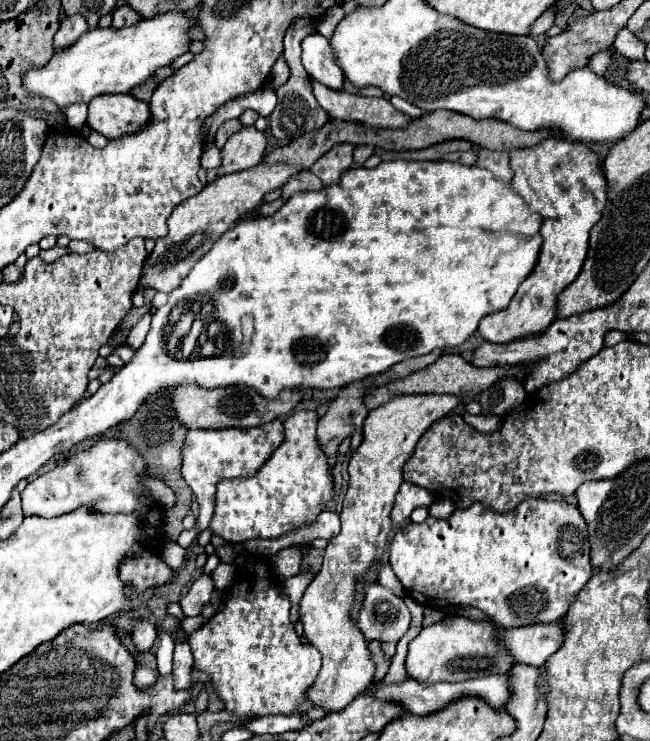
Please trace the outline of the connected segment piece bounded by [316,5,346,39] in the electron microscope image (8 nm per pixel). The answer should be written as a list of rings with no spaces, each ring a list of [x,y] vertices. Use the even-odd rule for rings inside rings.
[[[338,5],[338,7],[332,7],[328,13],[324,13],[324,17],[320,19],[320,23],[318,23],[318,33],[320,35],[324,35],[326,39],[330,39],[332,37],[332,33],[334,33],[334,29],[336,29],[336,25],[344,19],[344,9]]]

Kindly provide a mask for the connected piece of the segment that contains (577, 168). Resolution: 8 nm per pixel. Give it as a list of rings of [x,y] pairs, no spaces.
[[[546,139],[532,149],[512,151],[512,189],[524,197],[532,211],[544,217],[542,251],[534,271],[518,287],[512,303],[504,311],[490,313],[478,325],[478,333],[490,343],[508,343],[524,333],[540,333],[556,319],[558,293],[580,273],[588,249],[588,233],[600,221],[606,205],[606,179],[598,165],[598,155],[582,143],[566,139]]]

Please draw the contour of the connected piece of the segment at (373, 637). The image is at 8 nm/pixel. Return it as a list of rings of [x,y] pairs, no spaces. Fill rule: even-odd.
[[[380,583],[364,585],[364,601],[356,625],[366,641],[400,641],[408,631],[412,615],[402,597],[394,595]]]

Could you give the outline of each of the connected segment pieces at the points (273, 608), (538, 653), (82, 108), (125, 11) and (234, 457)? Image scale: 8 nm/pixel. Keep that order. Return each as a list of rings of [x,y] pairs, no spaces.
[[[252,559],[236,571],[236,581],[226,591],[224,609],[208,619],[204,627],[194,631],[188,639],[194,653],[194,667],[212,677],[212,685],[226,703],[226,711],[232,715],[278,715],[298,711],[306,689],[316,679],[322,667],[322,655],[312,645],[302,645],[290,621],[290,599],[282,593],[280,583],[270,573],[266,561]]]
[[[526,625],[520,629],[502,629],[500,637],[516,663],[542,665],[560,647],[564,625]]]
[[[68,105],[68,109],[64,109],[64,113],[66,113],[66,123],[74,129],[80,129],[86,123],[88,105]]]
[[[122,5],[122,7],[116,7],[114,13],[112,13],[112,27],[114,29],[122,29],[122,27],[138,23],[140,19],[142,19],[140,13],[136,13],[134,9],[130,9],[128,5]]]
[[[274,419],[266,425],[240,429],[235,427],[224,429],[190,429],[186,443],[182,447],[182,477],[194,491],[194,497],[200,507],[200,517],[198,523],[192,531],[184,531],[178,537],[178,543],[182,547],[190,547],[192,541],[196,539],[198,531],[206,529],[210,525],[210,519],[214,515],[216,507],[216,485],[222,479],[232,479],[232,477],[252,477],[258,473],[258,469],[268,461],[268,455],[274,453],[276,447],[284,441],[284,425],[280,419]]]

